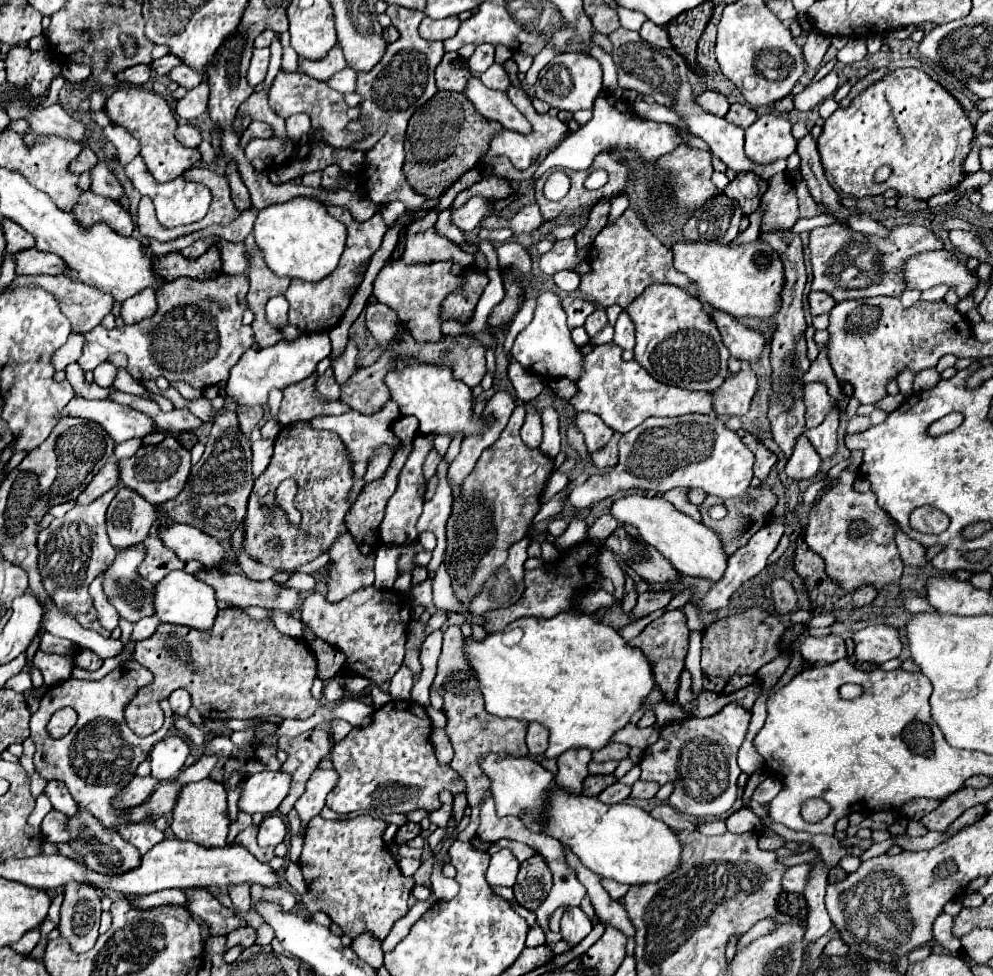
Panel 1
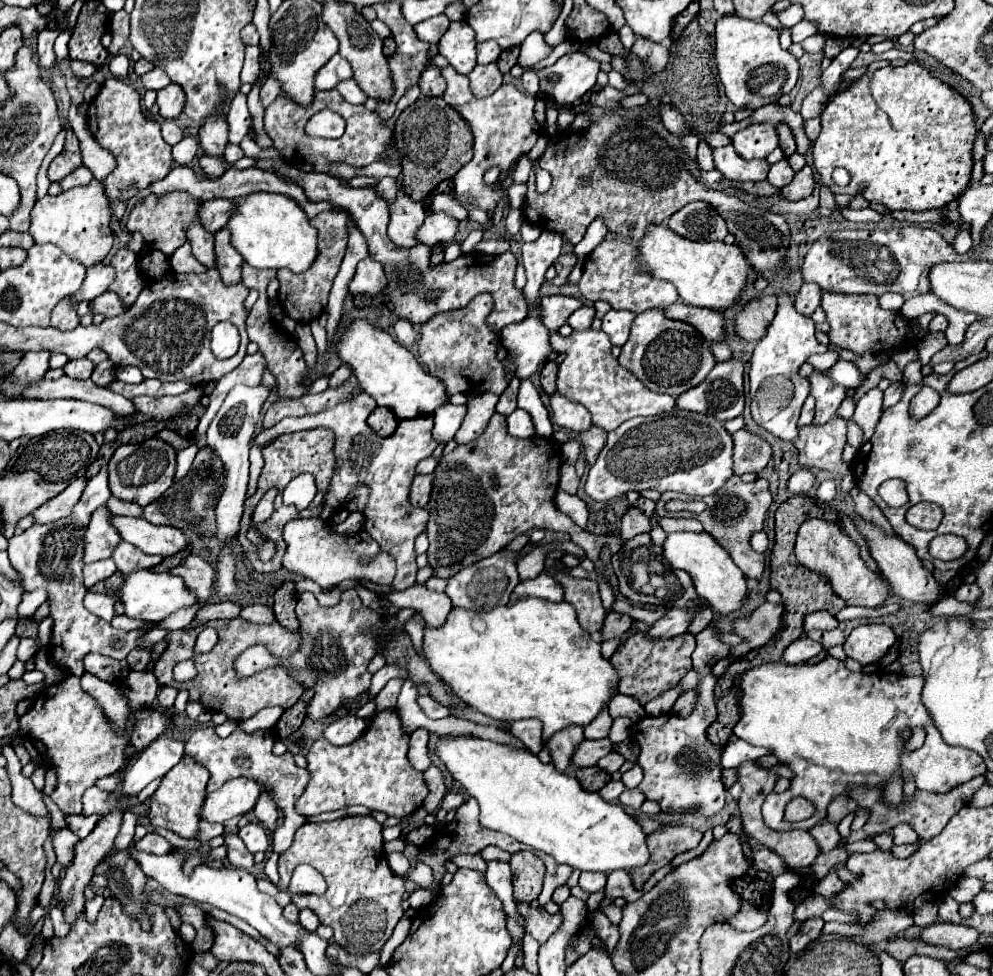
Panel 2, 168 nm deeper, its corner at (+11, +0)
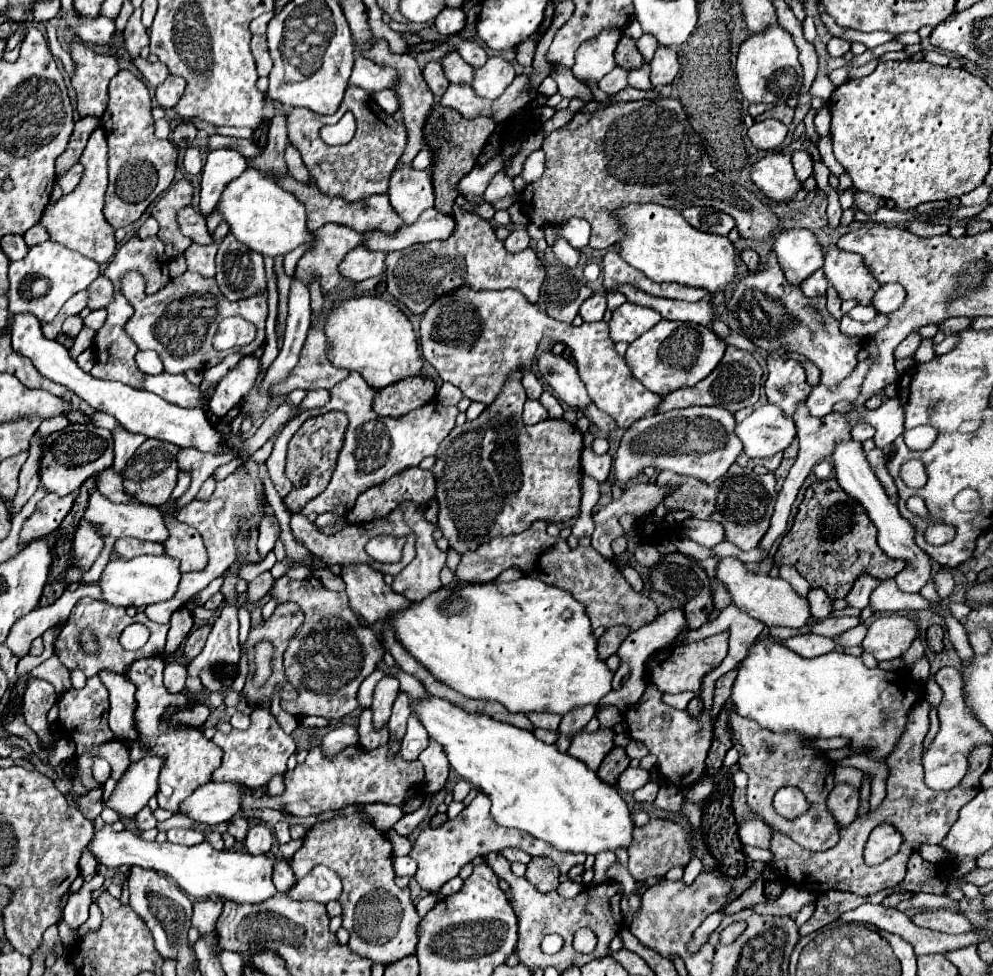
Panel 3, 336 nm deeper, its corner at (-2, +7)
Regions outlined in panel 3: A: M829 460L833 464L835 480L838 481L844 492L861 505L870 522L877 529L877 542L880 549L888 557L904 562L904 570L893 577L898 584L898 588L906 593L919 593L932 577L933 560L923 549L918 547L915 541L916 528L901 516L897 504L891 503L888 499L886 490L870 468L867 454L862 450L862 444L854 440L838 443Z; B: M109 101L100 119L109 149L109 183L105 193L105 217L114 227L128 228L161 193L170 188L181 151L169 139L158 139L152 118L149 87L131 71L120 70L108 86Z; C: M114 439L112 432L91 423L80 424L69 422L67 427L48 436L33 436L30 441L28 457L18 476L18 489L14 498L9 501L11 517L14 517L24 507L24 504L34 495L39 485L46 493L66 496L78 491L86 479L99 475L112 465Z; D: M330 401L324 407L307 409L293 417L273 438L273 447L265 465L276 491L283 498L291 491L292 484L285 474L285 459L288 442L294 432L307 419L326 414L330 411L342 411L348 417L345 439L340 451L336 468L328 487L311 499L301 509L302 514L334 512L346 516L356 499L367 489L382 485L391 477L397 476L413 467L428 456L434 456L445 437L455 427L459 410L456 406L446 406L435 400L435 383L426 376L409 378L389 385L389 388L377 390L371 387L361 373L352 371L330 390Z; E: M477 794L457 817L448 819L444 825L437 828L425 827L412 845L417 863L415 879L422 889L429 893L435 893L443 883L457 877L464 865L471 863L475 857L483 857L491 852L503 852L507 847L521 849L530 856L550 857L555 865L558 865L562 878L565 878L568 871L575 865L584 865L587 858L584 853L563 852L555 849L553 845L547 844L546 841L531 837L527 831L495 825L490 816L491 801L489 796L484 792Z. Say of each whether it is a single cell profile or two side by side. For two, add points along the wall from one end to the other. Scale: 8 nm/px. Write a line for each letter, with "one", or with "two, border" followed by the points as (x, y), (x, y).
A: one
B: one
C: two, border (45, 437), (40, 446), (42, 451), (38, 458), (37, 475), (39, 484)
D: two, border (377, 390), (372, 407), (382, 416), (391, 418), (402, 416), (428, 400), (434, 400)
E: one

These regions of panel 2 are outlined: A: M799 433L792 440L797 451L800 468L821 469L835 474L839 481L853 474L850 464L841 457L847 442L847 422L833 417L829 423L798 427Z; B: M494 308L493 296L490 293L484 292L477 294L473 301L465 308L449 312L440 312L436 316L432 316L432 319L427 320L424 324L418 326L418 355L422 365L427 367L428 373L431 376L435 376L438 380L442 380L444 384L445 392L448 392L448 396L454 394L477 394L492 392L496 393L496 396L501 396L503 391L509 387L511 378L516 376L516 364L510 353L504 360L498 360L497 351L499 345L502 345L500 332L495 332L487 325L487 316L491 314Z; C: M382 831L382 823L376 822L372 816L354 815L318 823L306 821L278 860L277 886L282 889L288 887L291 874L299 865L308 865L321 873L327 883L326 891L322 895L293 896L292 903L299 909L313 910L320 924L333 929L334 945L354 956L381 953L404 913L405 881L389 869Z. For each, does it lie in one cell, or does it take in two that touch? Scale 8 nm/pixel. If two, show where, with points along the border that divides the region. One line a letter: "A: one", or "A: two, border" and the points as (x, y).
A: one
B: one
C: one

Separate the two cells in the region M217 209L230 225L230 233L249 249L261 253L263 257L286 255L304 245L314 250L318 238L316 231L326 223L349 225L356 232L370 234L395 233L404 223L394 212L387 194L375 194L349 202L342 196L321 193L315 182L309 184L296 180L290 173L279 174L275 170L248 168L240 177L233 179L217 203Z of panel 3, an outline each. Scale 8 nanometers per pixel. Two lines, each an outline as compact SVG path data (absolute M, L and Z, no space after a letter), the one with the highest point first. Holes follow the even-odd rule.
M248 168L240 177L233 179L222 192L216 207L230 225L229 232L236 240L263 257L283 256L301 245L308 251L314 250L317 245L318 238L314 231L309 230L303 203L293 192L282 189L277 182L260 175L256 168Z
M259 170L259 173L263 177L268 177L271 181L277 182L282 189L293 192L294 196L303 203L306 207L310 231L316 232L319 227L326 223L338 223L349 225L363 236L373 232L392 234L404 225L402 218L394 212L387 194L370 195L366 199L349 202L342 196L330 196L327 193L321 193L315 182L309 184L302 183L288 172L279 174L275 170Z

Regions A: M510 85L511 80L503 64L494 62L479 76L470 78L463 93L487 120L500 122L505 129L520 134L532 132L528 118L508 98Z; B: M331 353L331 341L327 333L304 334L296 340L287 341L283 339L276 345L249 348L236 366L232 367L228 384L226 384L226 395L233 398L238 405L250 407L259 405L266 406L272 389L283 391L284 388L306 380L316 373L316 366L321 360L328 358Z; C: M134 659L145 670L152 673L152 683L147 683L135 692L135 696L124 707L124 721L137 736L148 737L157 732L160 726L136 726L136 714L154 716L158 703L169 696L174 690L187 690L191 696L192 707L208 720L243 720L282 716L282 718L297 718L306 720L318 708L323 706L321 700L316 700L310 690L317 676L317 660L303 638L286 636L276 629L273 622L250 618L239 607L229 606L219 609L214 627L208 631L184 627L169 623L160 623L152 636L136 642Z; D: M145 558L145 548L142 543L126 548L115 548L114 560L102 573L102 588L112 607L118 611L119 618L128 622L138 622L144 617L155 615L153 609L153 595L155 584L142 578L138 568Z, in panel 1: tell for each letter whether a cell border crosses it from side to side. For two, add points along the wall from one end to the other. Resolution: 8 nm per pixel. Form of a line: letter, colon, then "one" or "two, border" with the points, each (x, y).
A: two, border (478, 76), (488, 88), (506, 92)
B: one
C: one
D: one

